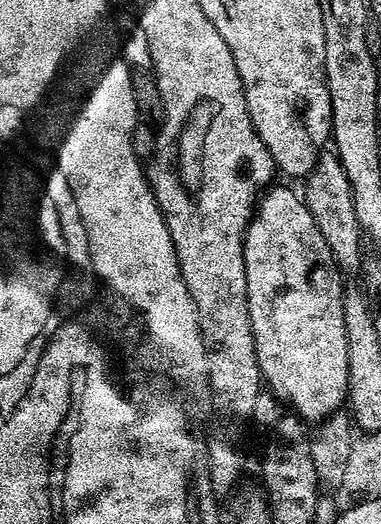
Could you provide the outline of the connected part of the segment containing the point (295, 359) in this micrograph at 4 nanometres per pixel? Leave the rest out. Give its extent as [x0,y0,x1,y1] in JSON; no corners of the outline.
[244,185,348,423]

